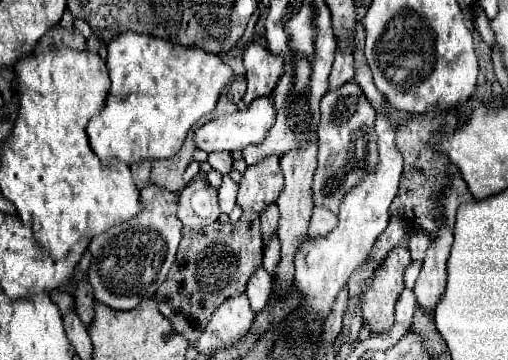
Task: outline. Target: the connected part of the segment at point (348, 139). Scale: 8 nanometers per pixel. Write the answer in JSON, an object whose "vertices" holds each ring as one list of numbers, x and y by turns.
{"vertices":[[347,82,337,90,331,90,321,100,321,124,319,124,319,166,315,170,313,200,317,206,327,206,333,214,339,212,339,204,353,186,357,186,377,166,377,134,373,130,375,110,367,102,357,82]]}

